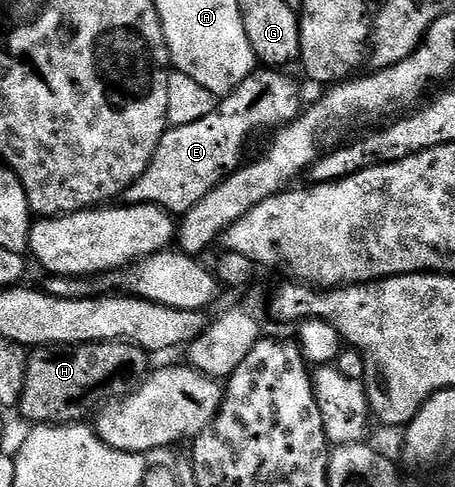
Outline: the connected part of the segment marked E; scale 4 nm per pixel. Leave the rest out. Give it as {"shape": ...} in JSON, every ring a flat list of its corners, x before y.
{"shape":[[276,68,257,69,256,73,251,74,250,77,248,77,247,80,236,89,236,91,232,94,223,95,223,97,219,99,216,109,210,112,210,116,202,116,202,120,194,120,194,124,172,126,171,128,165,130,162,140,154,152,152,162,148,165,146,172,142,175,142,177,139,178,138,181,136,181,135,184,122,195,123,201,133,206,160,206,163,210,168,211,168,213,173,216,183,216,187,214,190,208,194,208,194,204,198,204,198,200,202,200,202,196,206,196,206,192,213,190,213,188,216,187,221,180,230,177,233,172,240,169,242,165,242,159,240,159,240,157,244,154,244,145,246,145,247,142,259,132,259,130,270,129,269,131,271,131,273,128,283,128,287,126,288,123,295,122,296,119,300,117,302,113,302,105,300,106,300,86,294,79,287,78,284,74,287,73,281,72]]}

